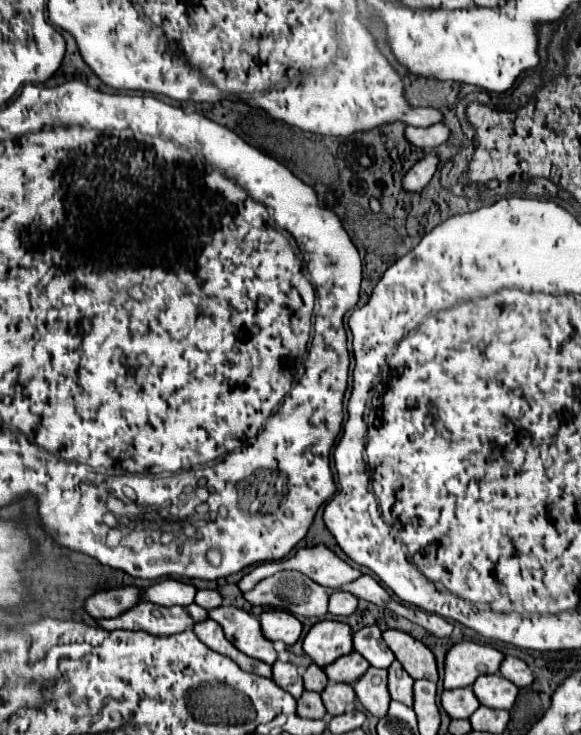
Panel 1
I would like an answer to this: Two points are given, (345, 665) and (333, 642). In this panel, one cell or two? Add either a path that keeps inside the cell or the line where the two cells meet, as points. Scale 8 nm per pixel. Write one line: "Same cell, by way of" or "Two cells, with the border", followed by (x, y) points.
Two cells, with the border (324, 669), (324, 666), (328, 666), (334, 660), (338, 660), (340, 656), (348, 655), (353, 651)

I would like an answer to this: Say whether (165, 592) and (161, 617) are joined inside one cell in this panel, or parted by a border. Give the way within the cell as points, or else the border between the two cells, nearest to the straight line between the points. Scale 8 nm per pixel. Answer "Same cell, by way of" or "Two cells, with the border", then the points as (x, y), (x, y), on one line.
Two cells, with the border (141, 601), (152, 602), (152, 604), (159, 604), (160, 606), (165, 607), (172, 607), (177, 605), (188, 606), (188, 604), (194, 603)

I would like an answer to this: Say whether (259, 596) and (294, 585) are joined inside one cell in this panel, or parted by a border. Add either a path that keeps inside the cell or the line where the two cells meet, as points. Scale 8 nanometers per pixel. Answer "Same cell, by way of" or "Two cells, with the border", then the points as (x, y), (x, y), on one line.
Same cell, by way of (257, 591)

